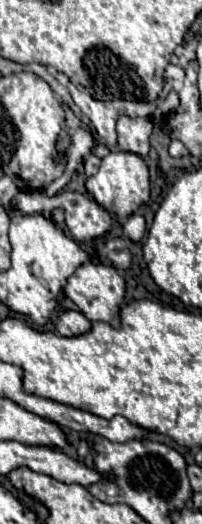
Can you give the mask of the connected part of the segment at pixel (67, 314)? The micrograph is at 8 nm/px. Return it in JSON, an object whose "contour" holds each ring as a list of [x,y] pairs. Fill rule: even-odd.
{"contour":[[[62,311],[62,313],[56,317],[54,325],[56,325],[56,331],[58,331],[60,335],[72,337],[72,335],[82,335],[82,333],[86,333],[92,323],[90,323],[90,321],[86,319],[86,315],[80,313],[80,311]]]}

